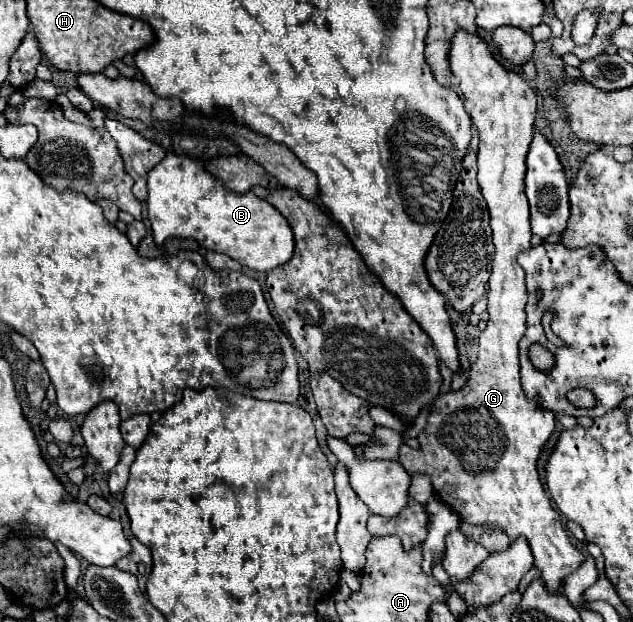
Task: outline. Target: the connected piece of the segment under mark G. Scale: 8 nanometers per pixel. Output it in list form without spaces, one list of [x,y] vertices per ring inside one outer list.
[[[459,29],[449,39],[449,69],[459,83],[459,93],[465,99],[467,111],[477,125],[479,131],[479,173],[477,181],[481,187],[481,195],[489,209],[489,221],[493,231],[495,255],[493,267],[489,277],[489,291],[487,291],[487,313],[489,321],[485,331],[479,337],[479,355],[477,361],[471,365],[469,381],[459,391],[447,391],[435,399],[429,409],[427,425],[423,435],[417,435],[419,449],[401,447],[399,463],[405,467],[409,475],[425,473],[431,477],[433,489],[437,497],[449,505],[455,513],[459,513],[461,521],[469,525],[497,525],[501,527],[511,541],[519,535],[527,537],[535,567],[541,571],[541,579],[547,583],[547,589],[553,593],[563,591],[561,581],[569,573],[573,573],[581,563],[583,555],[571,545],[563,525],[559,511],[553,509],[537,471],[537,459],[541,447],[547,443],[555,429],[555,415],[541,405],[531,405],[529,397],[519,383],[519,341],[525,335],[525,305],[527,305],[527,291],[525,291],[525,273],[517,263],[519,251],[527,251],[531,247],[531,223],[529,223],[529,203],[525,197],[525,157],[529,151],[529,143],[533,139],[533,121],[535,121],[535,107],[537,97],[535,91],[527,85],[527,81],[517,75],[515,71],[505,69],[491,53],[487,43],[477,33],[465,33]]]

